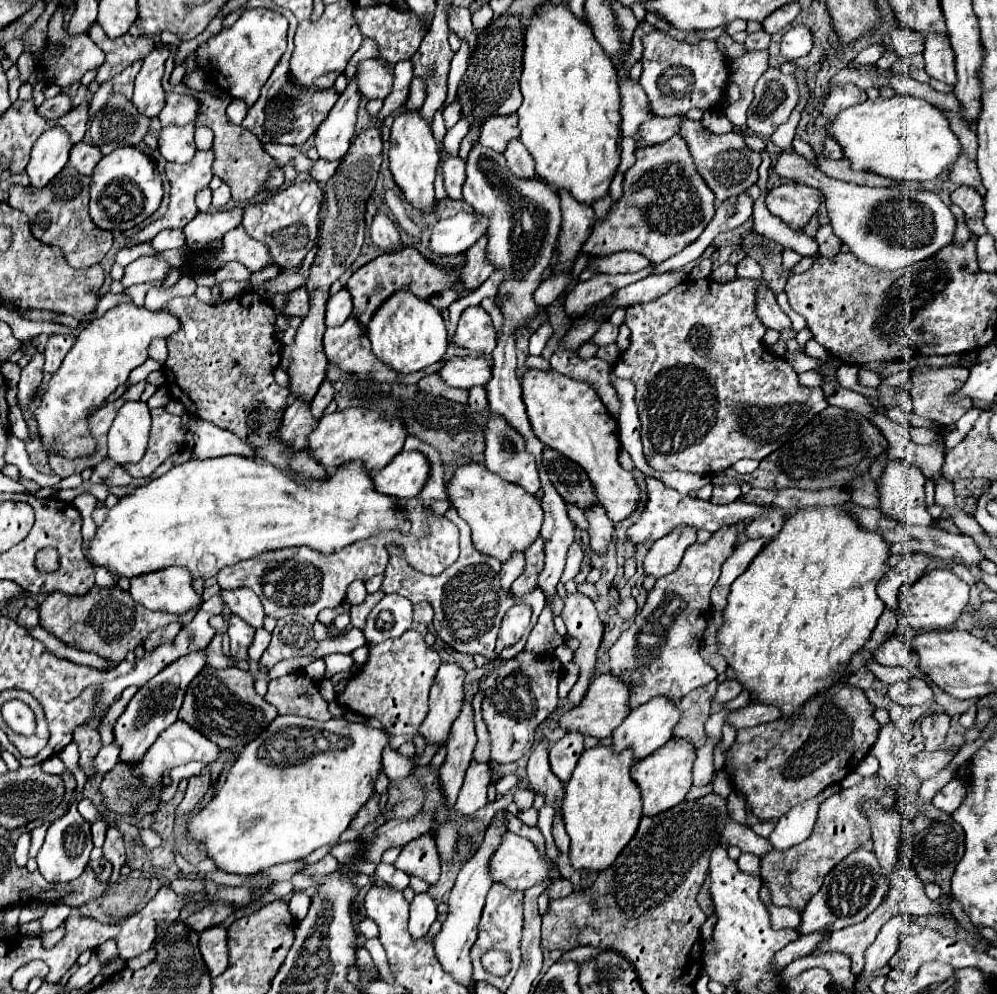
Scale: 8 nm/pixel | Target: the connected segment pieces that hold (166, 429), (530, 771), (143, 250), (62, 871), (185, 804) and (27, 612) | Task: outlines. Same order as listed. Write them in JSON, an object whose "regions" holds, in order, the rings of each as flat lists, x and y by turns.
{"regions":[[[164,407,152,409,152,429,146,455,136,465,126,465,124,469,132,477,150,477,162,461,184,448,186,432,181,428,181,417,168,413]],[[542,737,542,739,538,739,538,747,532,751,526,773,532,791,546,795,546,803,554,801,556,811,560,811,560,803,562,803,562,795,564,795,564,783,554,775,550,765,548,765,546,751,548,751,548,739]],[[149,243,140,244,131,248,122,248,116,254,115,261,122,267,126,267,133,260,142,256,154,256,156,251,149,245]],[[72,805,70,811,62,819,54,821,48,827,44,845,38,851,38,855,36,855,38,871,42,873,42,877,48,883,68,883,68,881,74,881,76,877,80,877,84,873,92,847,94,845,92,845,92,837,90,837,90,823,78,813,76,805]],[[204,765,204,769,198,775,188,779,186,795,182,803,178,805,178,815,190,815,198,807,198,803,204,799,208,787,210,787,210,765]],[[22,607,16,621,18,621,20,627,36,627,36,625,38,625,38,609]]]}

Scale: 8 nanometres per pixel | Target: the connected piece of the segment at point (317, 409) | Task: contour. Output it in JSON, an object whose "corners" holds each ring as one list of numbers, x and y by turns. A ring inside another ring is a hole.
{"corners":[[324,381,324,383,320,385,316,397,314,397,312,403,310,403,310,411,312,411,314,419,320,419,320,417,324,415,324,409,330,405,332,397,334,397,334,389,332,389,332,385,330,385,328,381]]}

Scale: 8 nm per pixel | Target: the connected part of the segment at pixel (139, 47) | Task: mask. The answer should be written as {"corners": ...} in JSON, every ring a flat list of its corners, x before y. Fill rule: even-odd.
{"corners":[[97,22,96,25,92,25,88,35,106,53,106,61,98,69,98,77,96,77,98,83,104,83,106,79,118,75,128,65,132,65,136,59,144,59,156,45,150,37,124,35,118,39,108,39]]}

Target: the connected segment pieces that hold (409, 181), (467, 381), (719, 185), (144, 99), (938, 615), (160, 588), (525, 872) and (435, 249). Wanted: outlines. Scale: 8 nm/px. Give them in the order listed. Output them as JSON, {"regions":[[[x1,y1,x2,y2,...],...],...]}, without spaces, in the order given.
{"regions":[[[404,111,400,117,396,117,390,133,390,149,388,149,388,159,390,159,390,171,400,187,404,199,418,211,430,213,436,209,434,201,434,177,436,177,436,165,440,161,438,157,438,145,432,137,430,125,422,119,420,111,408,113]],[[456,357,446,361,438,371,450,387,470,389,474,385,486,385,490,381,490,361,486,357]],[[686,119,682,123,680,135,686,139,690,153,696,161,698,173,704,177,708,187,714,191,717,201,723,202,730,196,747,190,748,187,752,187,758,181,758,167,762,163,762,157,760,157,760,153,746,147,742,133,730,131,730,133,718,135,718,133,708,131,702,121]],[[154,49,146,59,136,77,136,87,132,95,134,107,146,117,158,117,164,107,164,63,172,53,168,49]],[[936,569,924,573,916,583,908,589,902,587,898,592,898,611,907,623,916,631,930,631,930,629,948,629,960,617,964,607,968,605,968,591,970,587,958,579,952,571]],[[168,567,164,571,134,577,130,581,130,595,146,609,166,613,184,613,202,603,184,567]],[[504,833,498,849,490,857,490,877,510,889,524,891,548,877,548,867,536,847,514,833]],[[458,213,440,219,430,233,430,251,434,255,458,255,472,247,486,231,488,219,476,213]]]}

